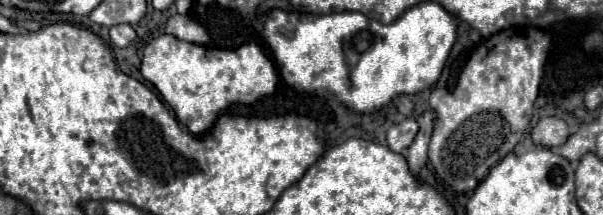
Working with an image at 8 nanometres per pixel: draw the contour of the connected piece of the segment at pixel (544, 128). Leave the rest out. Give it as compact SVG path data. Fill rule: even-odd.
M543 118L533 128L531 136L537 146L547 146L547 148L561 146L569 138L569 126L559 118Z

